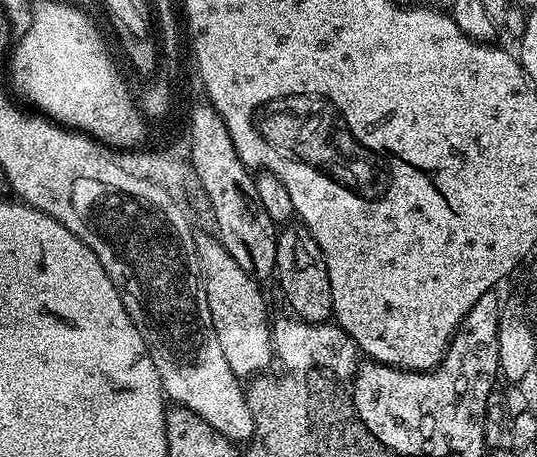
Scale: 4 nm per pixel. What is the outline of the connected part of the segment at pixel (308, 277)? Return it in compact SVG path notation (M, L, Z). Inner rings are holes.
M293 221L277 232L277 269L275 279L281 282L281 291L300 322L325 325L333 319L331 281L327 261L311 233L300 222Z

